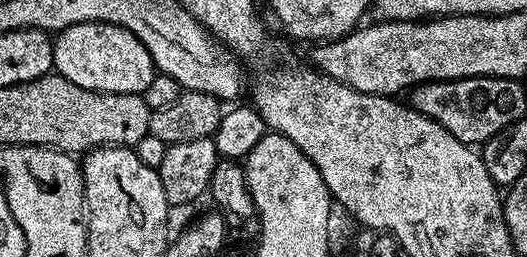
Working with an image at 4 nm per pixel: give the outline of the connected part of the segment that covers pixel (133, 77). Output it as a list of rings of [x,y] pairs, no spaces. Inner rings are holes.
[[[108,22],[73,24],[58,31],[53,41],[54,73],[73,80],[77,88],[110,94],[143,94],[157,73],[145,44],[133,32]]]

